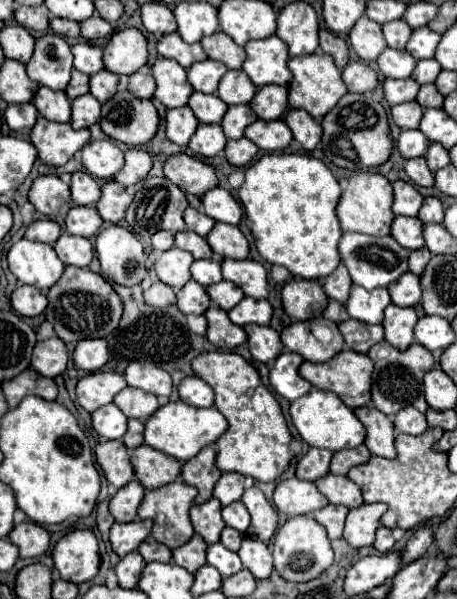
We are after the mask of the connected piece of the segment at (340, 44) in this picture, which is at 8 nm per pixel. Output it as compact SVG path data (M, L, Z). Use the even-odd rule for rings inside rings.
M323 29L323 31L319 31L319 41L321 41L321 43L319 43L321 49L323 49L327 55L333 57L337 69L343 69L343 67L347 65L347 61L349 61L349 47L347 47L345 39L341 39L339 35Z

